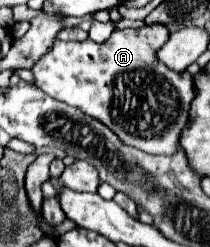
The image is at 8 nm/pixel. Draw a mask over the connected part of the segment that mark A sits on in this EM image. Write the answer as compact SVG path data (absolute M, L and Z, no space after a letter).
M159 24L143 26L139 30L113 30L109 40L97 44L93 40L85 42L61 42L55 40L53 48L31 68L35 76L35 84L47 92L49 96L79 108L81 112L87 112L89 116L95 116L97 120L103 120L125 144L135 146L149 154L171 154L179 146L179 134L187 124L189 104L193 100L193 78L183 72L171 72L169 68L163 68L159 60L155 60L155 52L167 42L169 30Z

